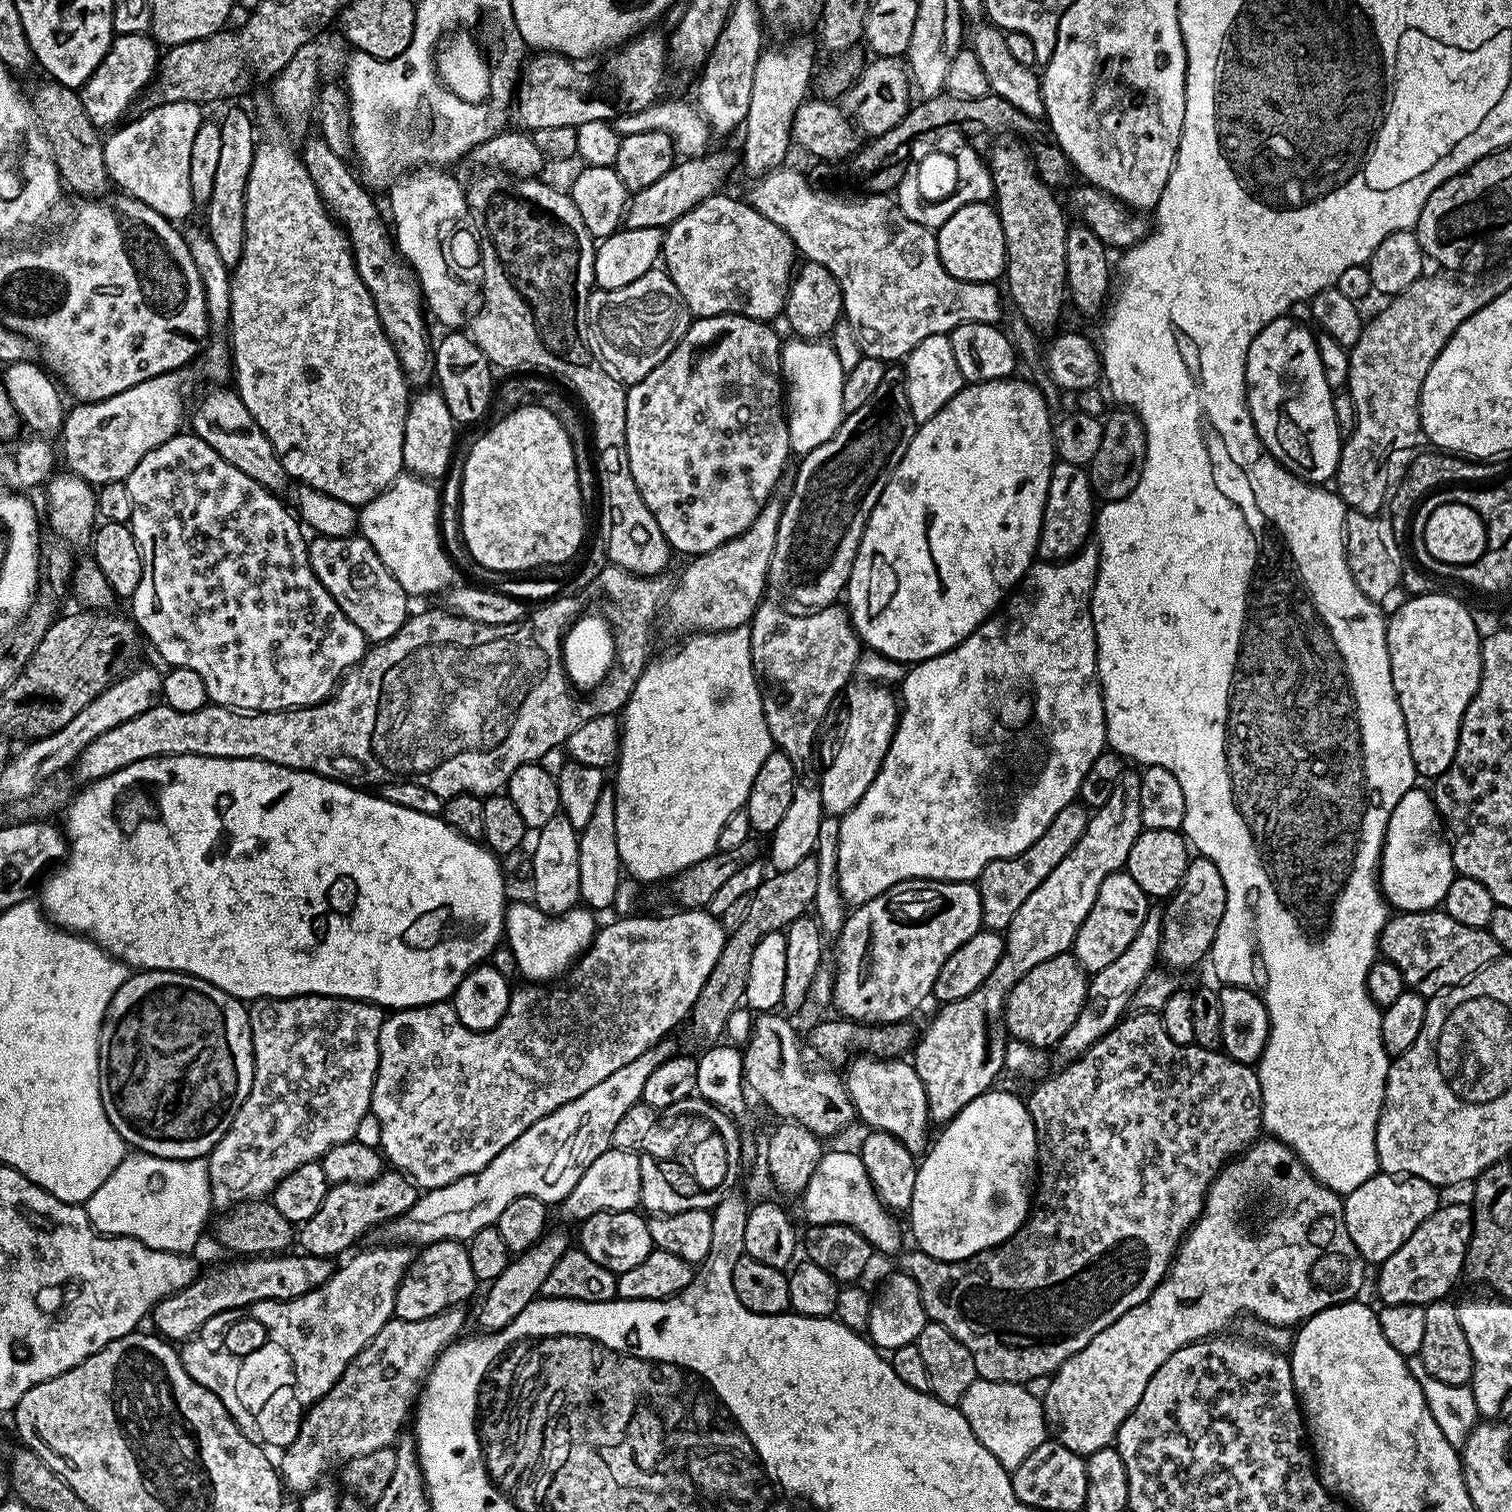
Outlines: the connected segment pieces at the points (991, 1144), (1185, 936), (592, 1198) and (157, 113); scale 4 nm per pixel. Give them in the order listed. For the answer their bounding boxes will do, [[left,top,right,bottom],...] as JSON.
[[910,1090,1038,1261],[1159,855,1226,970],[558,1148,642,1222],[104,102,202,222]]

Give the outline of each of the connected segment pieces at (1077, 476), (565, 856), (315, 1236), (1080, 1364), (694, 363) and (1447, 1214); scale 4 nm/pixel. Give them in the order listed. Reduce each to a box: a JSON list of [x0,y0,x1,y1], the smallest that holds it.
[[1040,460,1098,560],[532,814,581,916],[298,1170,418,1258],[1044,1138,1366,1458],[626,314,792,557],[1376,1203,1472,1304]]

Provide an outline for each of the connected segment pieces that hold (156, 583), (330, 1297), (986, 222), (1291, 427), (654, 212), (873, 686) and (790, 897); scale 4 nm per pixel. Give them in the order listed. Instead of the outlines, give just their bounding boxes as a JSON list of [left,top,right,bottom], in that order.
[[126,434,366,712],[179,1246,414,1450],[935,203,1008,284],[1244,314,1342,485],[624,150,737,229],[820,682,898,816],[690,855,818,1042]]

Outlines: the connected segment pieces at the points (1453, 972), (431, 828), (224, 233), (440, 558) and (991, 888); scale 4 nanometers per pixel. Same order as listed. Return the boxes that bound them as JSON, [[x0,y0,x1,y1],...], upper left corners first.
[[1378,910,1502,998],[38,756,506,1010],[203,108,258,270],[358,472,454,597],[978,802,1089,933]]

